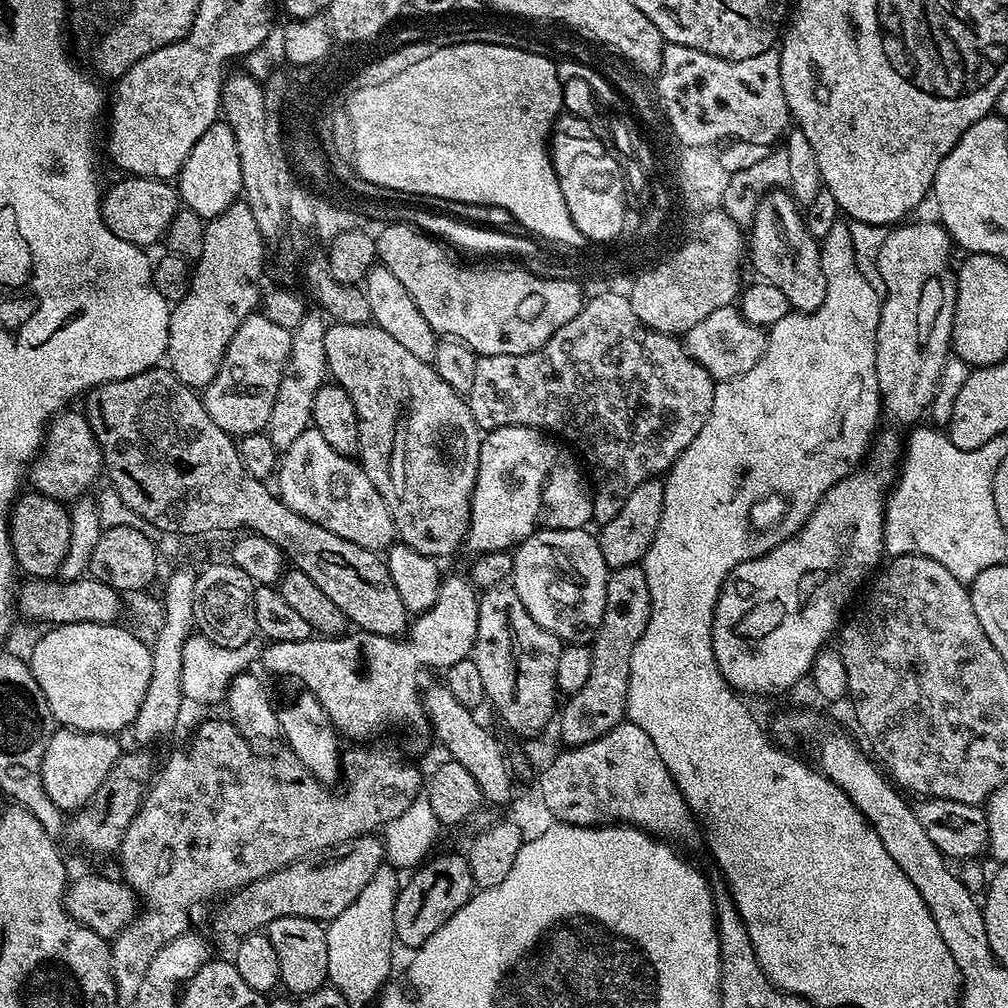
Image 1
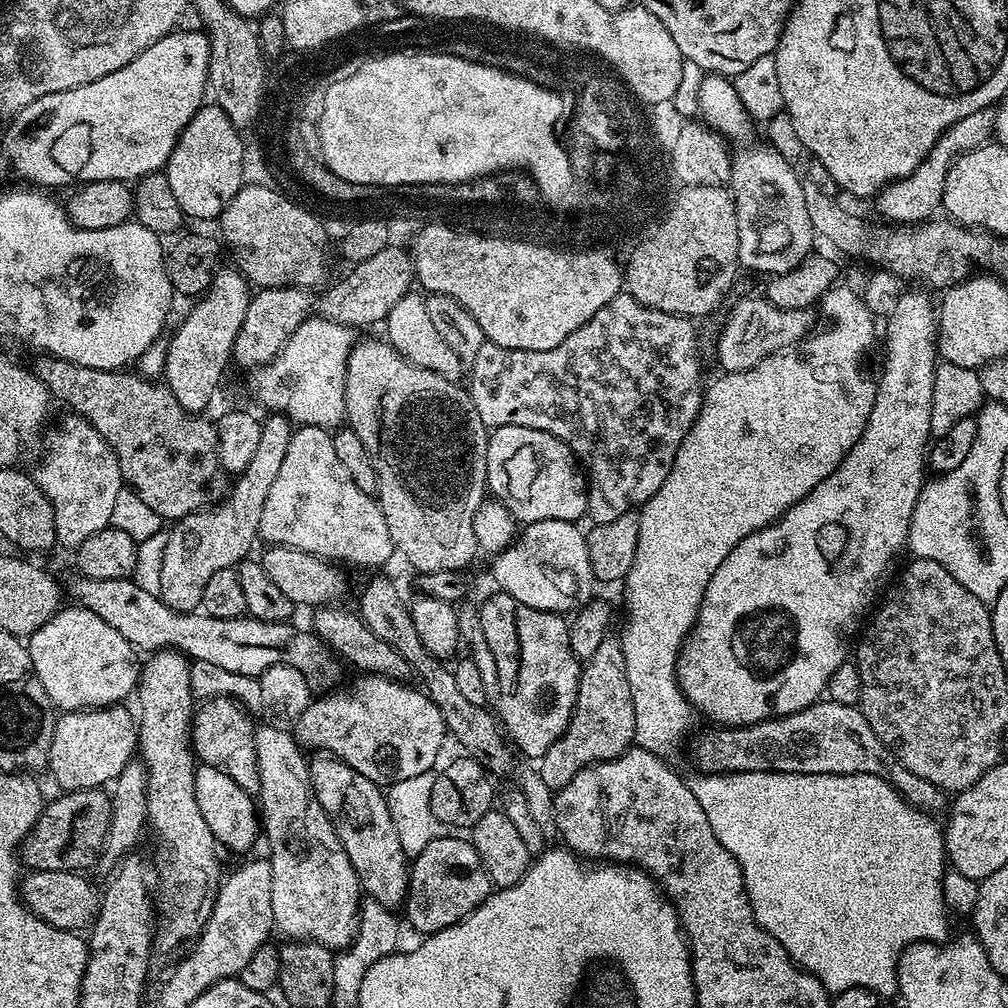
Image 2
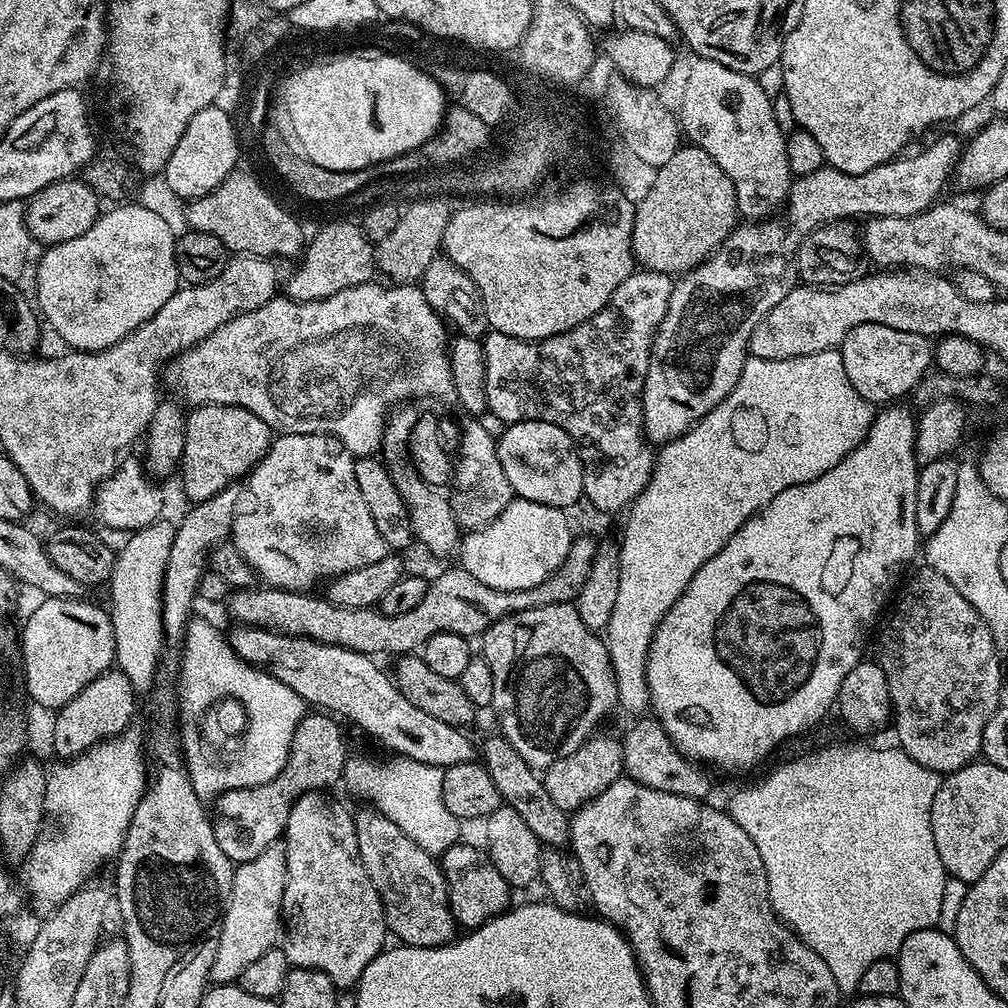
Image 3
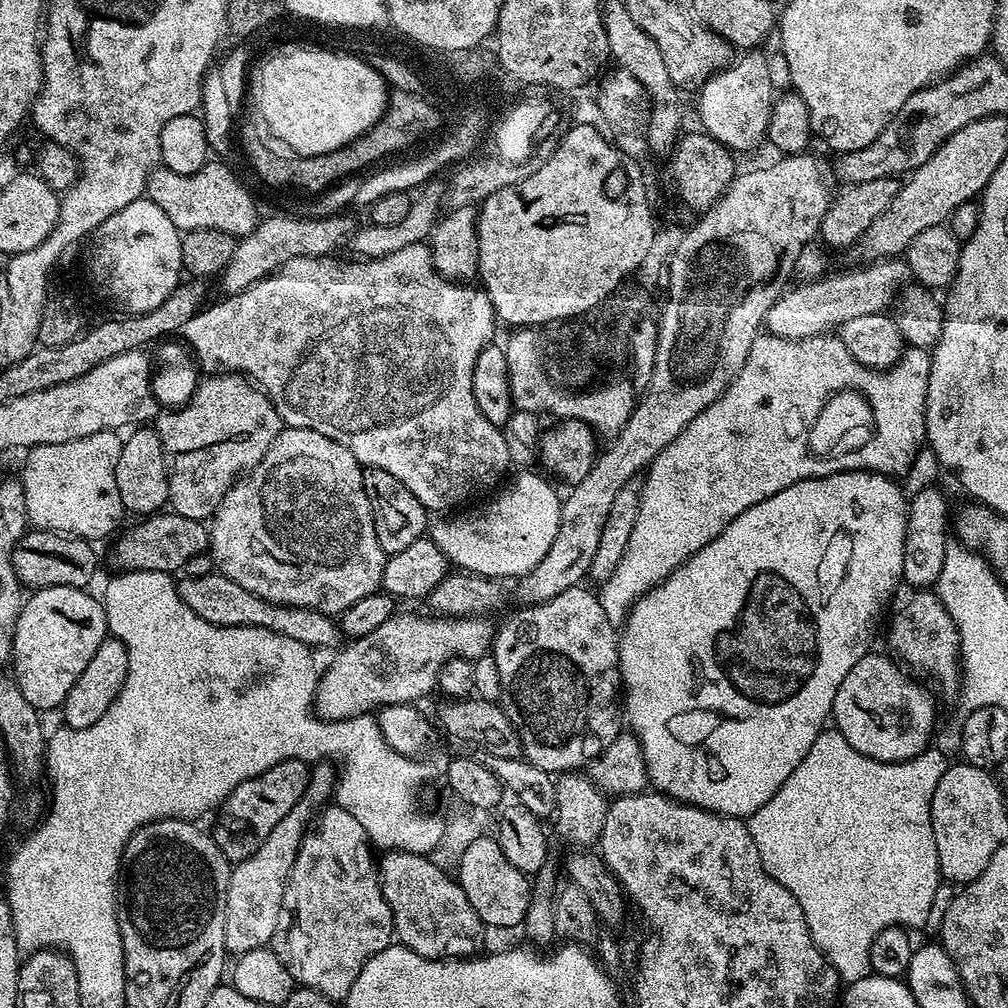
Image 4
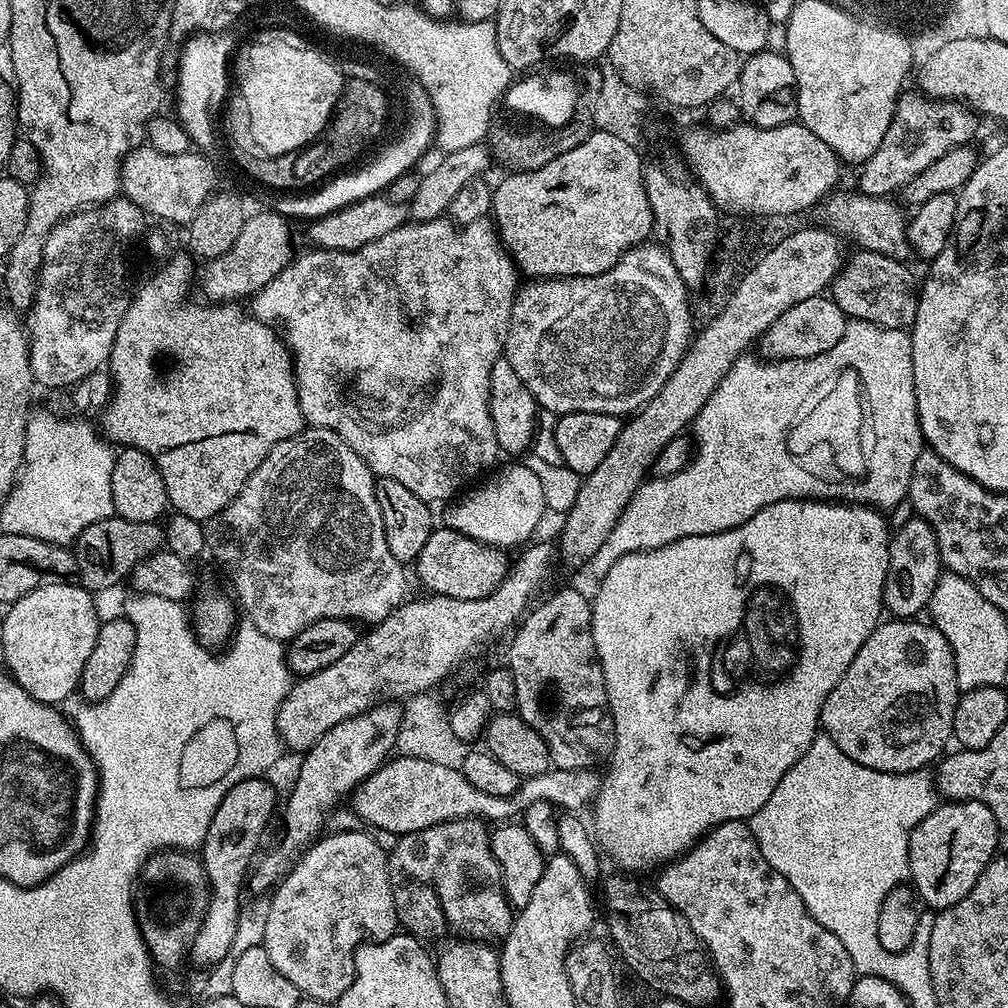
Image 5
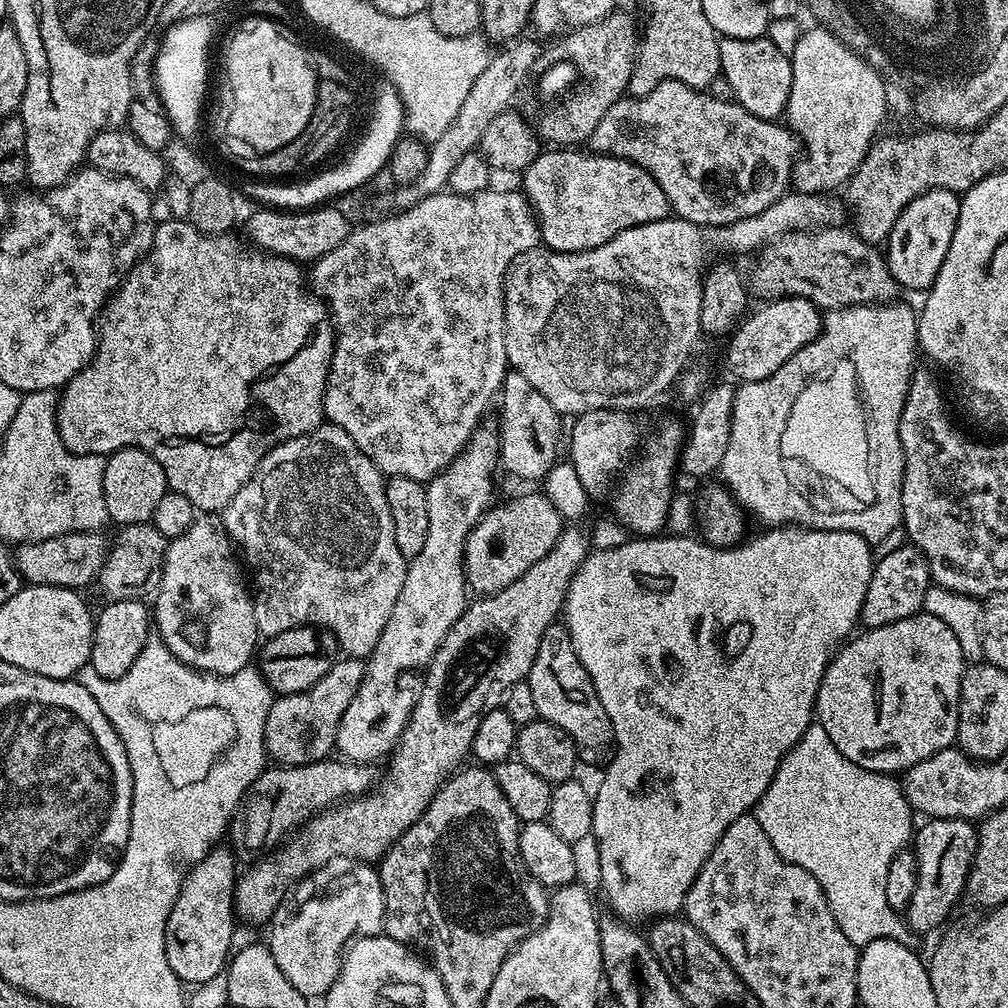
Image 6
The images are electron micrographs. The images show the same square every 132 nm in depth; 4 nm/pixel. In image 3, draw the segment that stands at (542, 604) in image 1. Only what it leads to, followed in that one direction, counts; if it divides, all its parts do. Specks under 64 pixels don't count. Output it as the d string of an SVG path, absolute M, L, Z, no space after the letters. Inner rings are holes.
M514 498L510 506L484 528L469 531L461 539L458 547L459 567L465 568L478 582L486 582L486 586L494 586L494 590L526 590L538 586L550 574L554 574L566 562L566 554L570 554L570 546L574 539L572 524L568 521L569 513L562 508L555 508L542 502L530 502Z

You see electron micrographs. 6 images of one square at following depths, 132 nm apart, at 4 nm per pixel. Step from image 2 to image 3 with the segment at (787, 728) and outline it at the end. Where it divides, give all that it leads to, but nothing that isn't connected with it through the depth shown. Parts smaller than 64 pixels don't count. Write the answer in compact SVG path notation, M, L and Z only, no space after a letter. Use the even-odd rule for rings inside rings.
M640 718L636 725L622 736L624 745L624 771L627 779L642 782L642 786L650 786L650 790L666 790L670 794L678 794L682 798L704 800L712 788L712 780L708 777L709 769L705 765L683 756L674 746L674 742L666 734L666 730L655 718Z

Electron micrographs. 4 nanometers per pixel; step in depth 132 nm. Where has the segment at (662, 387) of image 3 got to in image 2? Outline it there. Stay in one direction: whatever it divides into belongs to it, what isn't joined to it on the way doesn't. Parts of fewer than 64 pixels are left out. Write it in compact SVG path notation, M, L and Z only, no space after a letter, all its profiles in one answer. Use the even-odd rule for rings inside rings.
M995 107L983 108L981 112L974 114L966 114L966 118L954 122L954 126L950 126L948 131L940 135L938 142L934 142L930 154L921 162L918 170L914 170L914 174L895 180L892 184L885 186L881 192L876 193L874 203L876 203L877 210L888 219L885 221L896 226L911 226L933 219L941 211L946 190L946 174L950 174L952 163L963 152L978 150L982 145L989 143L995 131Z

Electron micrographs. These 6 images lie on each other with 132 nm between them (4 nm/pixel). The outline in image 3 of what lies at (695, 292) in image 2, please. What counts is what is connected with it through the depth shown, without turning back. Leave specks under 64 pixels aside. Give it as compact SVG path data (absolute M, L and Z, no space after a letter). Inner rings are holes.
M681 145L672 158L658 169L660 178L654 186L654 192L646 198L644 208L636 208L640 216L635 216L632 252L637 263L647 271L676 276L696 268L701 261L711 256L736 227L740 218L737 194L726 172L700 145Z

